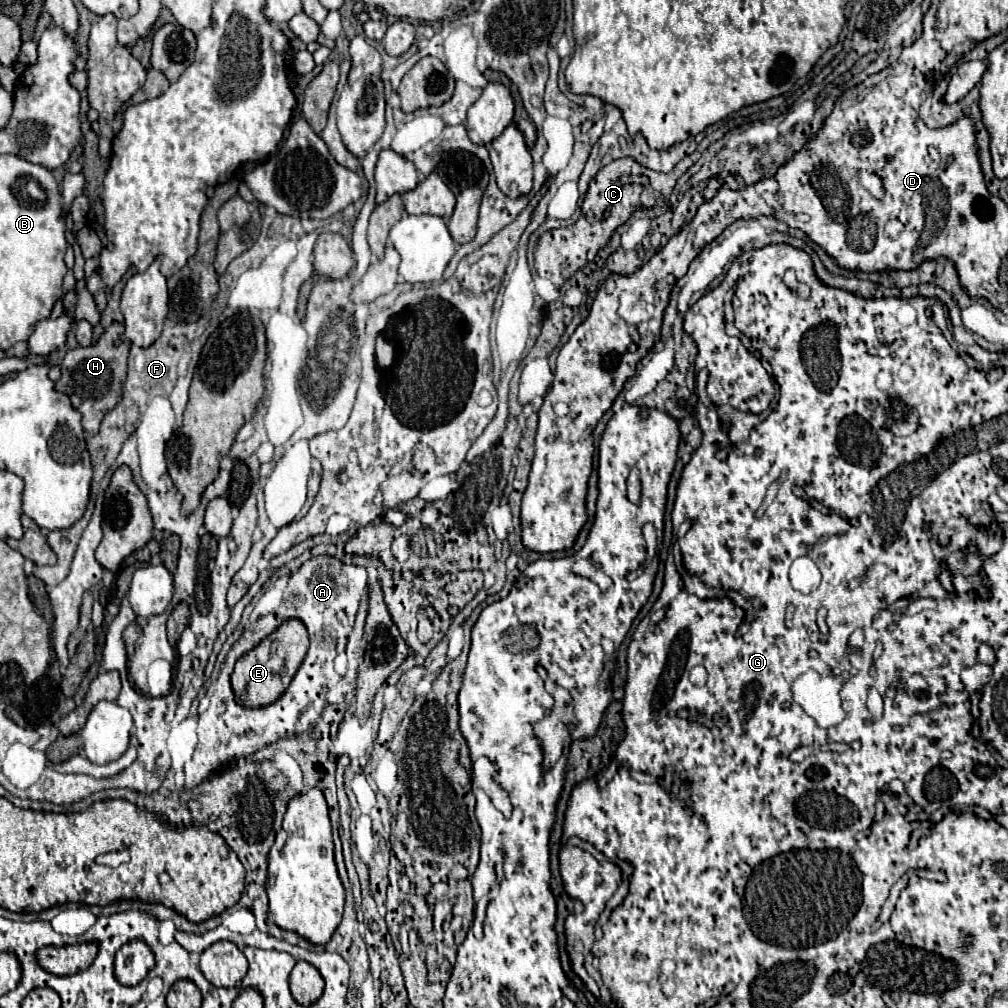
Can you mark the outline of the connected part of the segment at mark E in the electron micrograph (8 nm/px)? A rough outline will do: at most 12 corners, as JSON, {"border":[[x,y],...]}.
{"border":[[285,620],[237,660],[237,702],[275,702],[309,648],[305,624]]}

